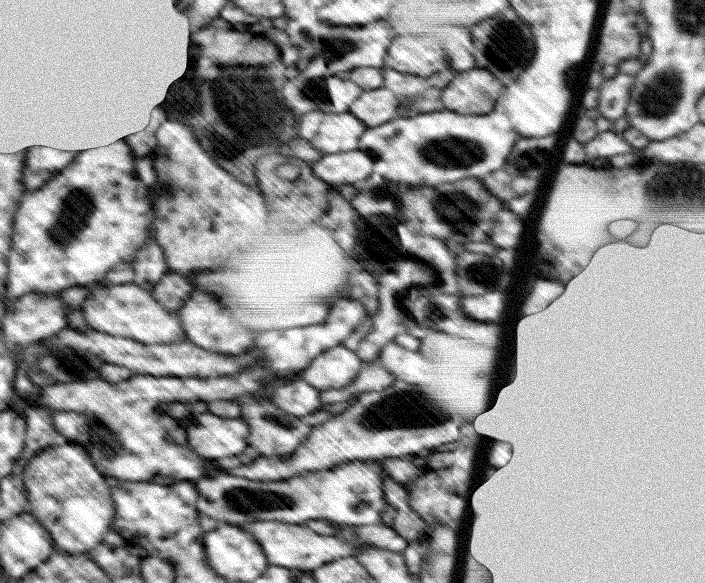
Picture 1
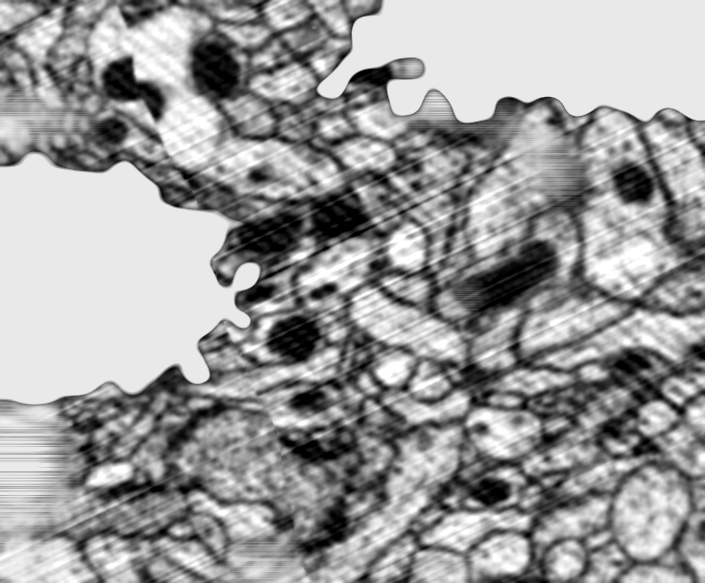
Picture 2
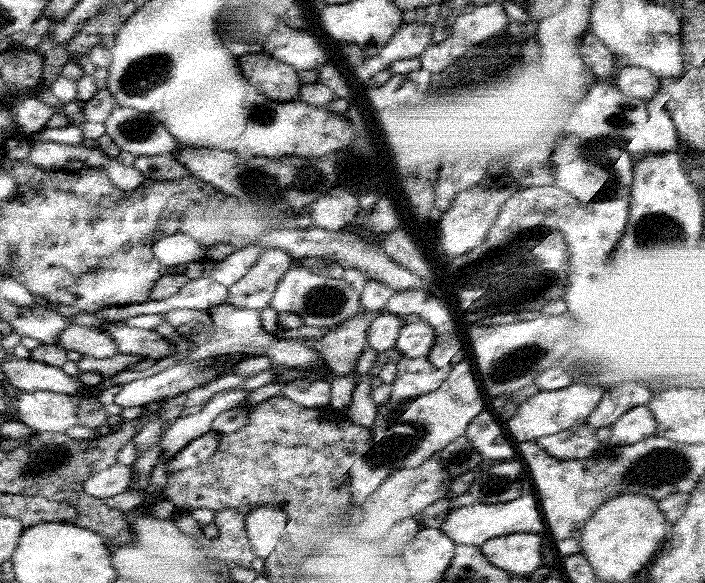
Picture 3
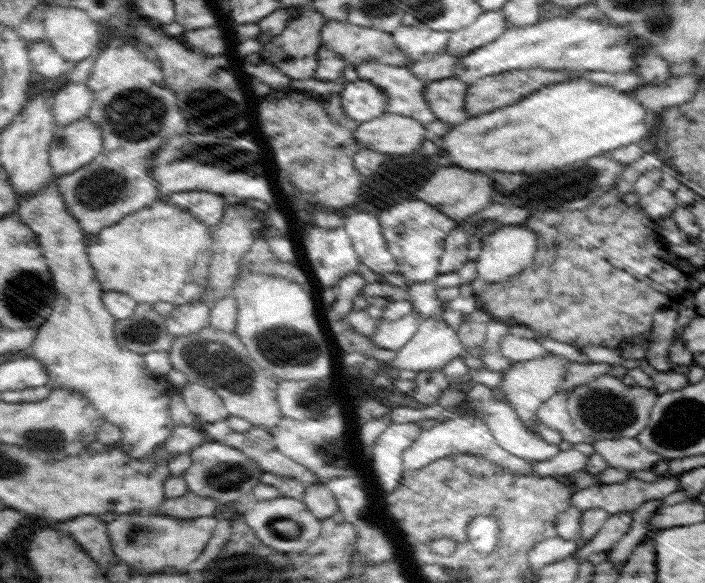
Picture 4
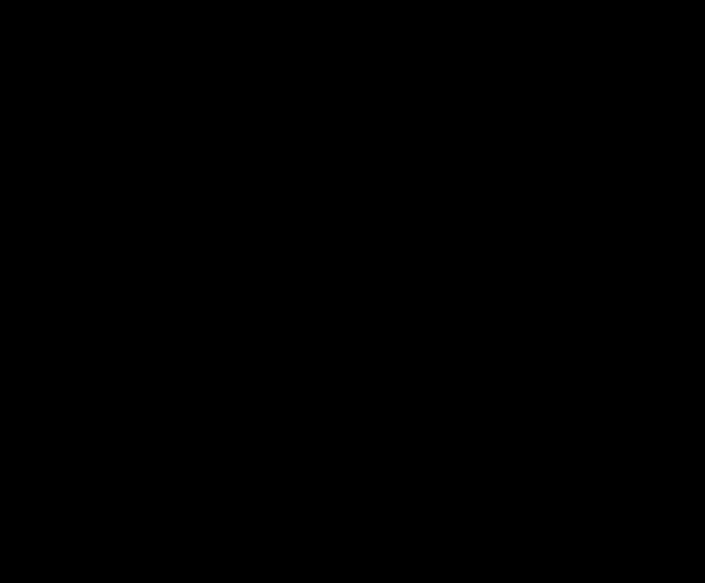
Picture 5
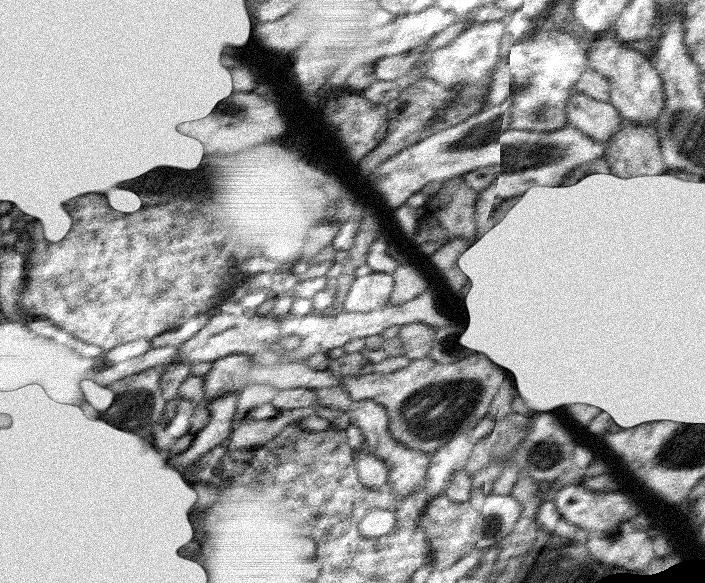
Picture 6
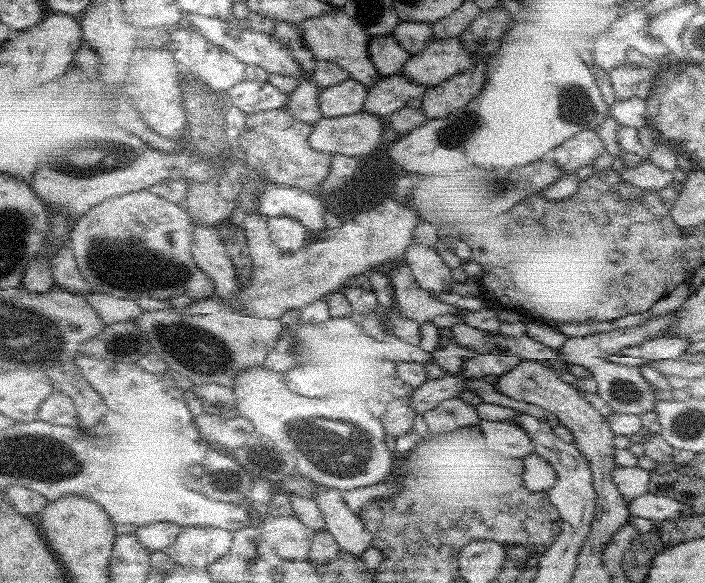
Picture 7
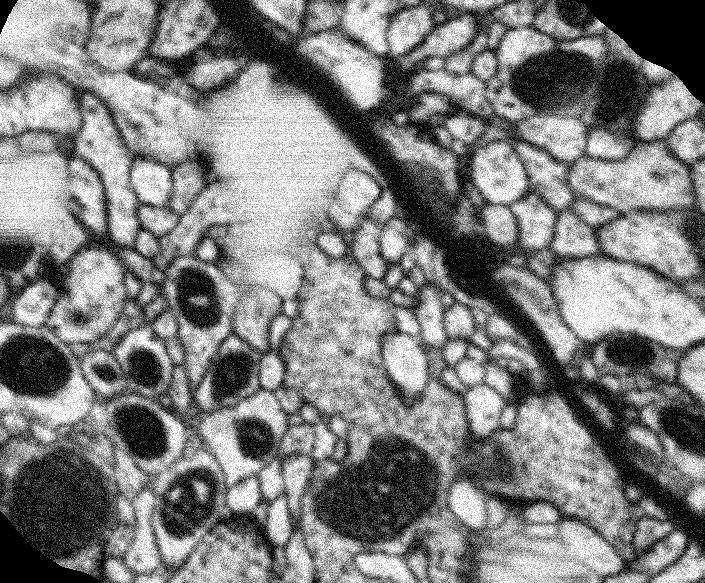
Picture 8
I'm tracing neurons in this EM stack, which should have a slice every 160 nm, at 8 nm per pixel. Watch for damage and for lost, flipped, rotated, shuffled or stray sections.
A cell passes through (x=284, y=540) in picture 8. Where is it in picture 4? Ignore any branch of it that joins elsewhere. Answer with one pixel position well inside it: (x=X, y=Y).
(x=388, y=470)

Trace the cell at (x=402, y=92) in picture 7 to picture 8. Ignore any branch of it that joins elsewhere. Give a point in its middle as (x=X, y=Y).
(x=573, y=237)

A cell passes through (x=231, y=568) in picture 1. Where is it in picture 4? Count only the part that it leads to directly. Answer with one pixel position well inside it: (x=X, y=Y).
(x=154, y=544)

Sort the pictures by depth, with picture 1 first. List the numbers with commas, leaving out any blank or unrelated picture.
1, 2, 3, 7, 6, 4, 8

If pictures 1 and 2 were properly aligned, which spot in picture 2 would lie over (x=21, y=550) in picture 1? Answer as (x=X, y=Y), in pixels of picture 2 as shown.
(x=697, y=543)

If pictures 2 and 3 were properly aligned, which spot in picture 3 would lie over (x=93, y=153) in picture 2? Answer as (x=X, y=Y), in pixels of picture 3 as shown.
(x=118, y=149)

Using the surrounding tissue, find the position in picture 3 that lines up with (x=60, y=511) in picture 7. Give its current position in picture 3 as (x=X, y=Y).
(x=641, y=529)

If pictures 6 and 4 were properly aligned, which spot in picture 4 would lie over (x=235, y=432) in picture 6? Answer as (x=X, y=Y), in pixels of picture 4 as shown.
(x=486, y=444)

